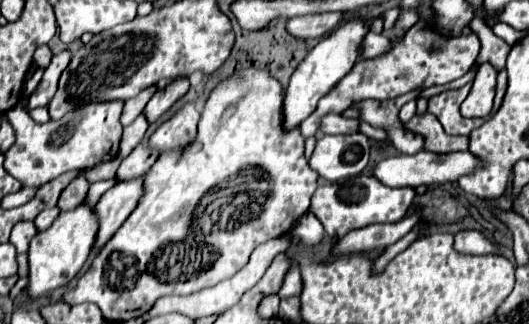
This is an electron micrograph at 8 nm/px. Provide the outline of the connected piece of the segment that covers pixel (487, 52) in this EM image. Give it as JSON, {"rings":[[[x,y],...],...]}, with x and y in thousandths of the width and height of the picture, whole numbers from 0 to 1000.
{"rings":[[[900,52],[892,71],[888,71],[888,90],[907,114],[907,164],[904,164],[904,182],[900,194],[930,194],[941,219],[957,201],[957,176],[964,164],[964,139],[949,120],[941,120],[930,90],[907,59]]]}

